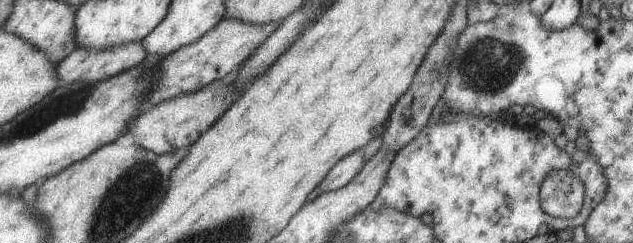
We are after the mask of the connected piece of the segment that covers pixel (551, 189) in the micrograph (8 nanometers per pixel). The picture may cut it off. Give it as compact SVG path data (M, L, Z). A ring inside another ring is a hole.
M553 170L540 187L542 210L553 218L575 218L585 202L586 186L571 170Z

